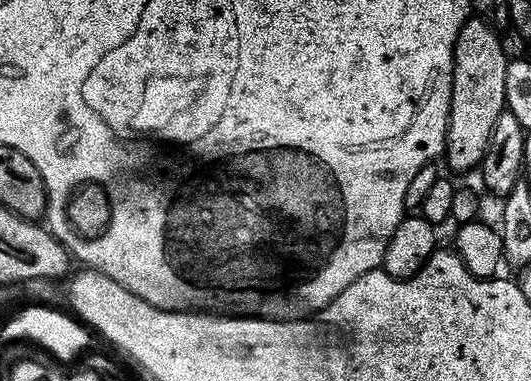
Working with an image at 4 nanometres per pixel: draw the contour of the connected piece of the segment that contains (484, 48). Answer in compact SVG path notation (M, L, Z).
M469 18L461 26L455 43L455 60L453 61L453 82L451 83L451 99L447 109L447 146L445 161L451 168L459 172L478 169L483 161L485 150L489 146L489 134L493 134L493 126L497 118L505 111L503 104L507 100L507 52L503 49L503 40L498 31L482 18Z

